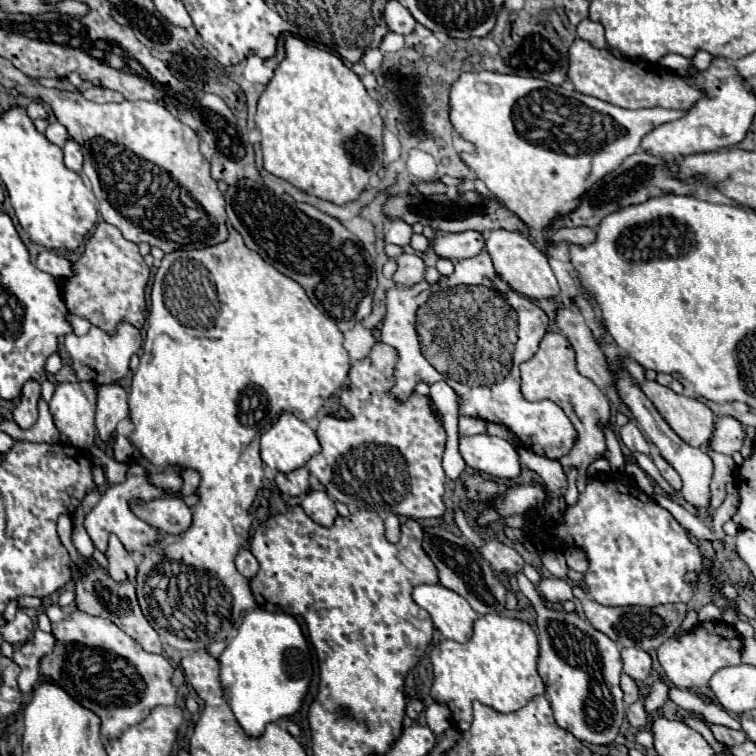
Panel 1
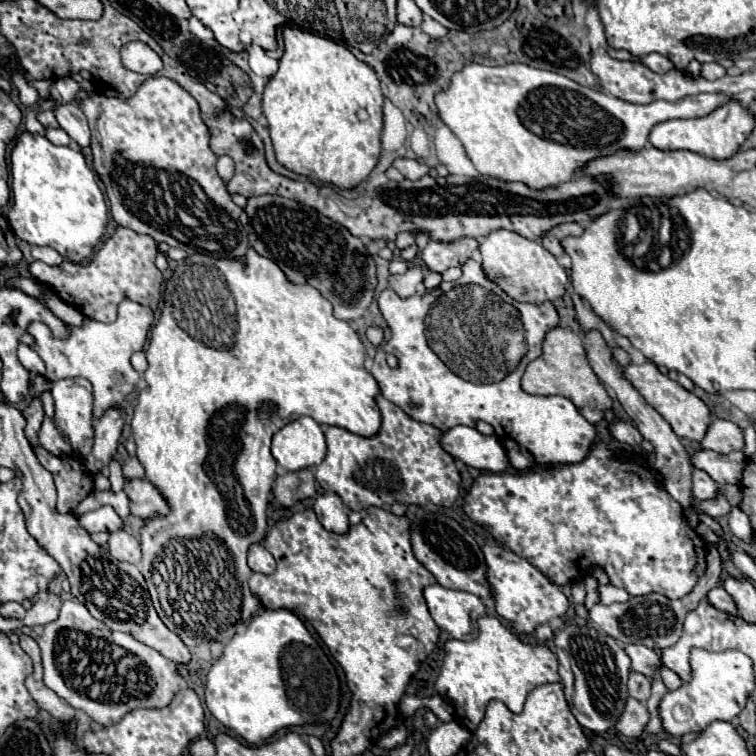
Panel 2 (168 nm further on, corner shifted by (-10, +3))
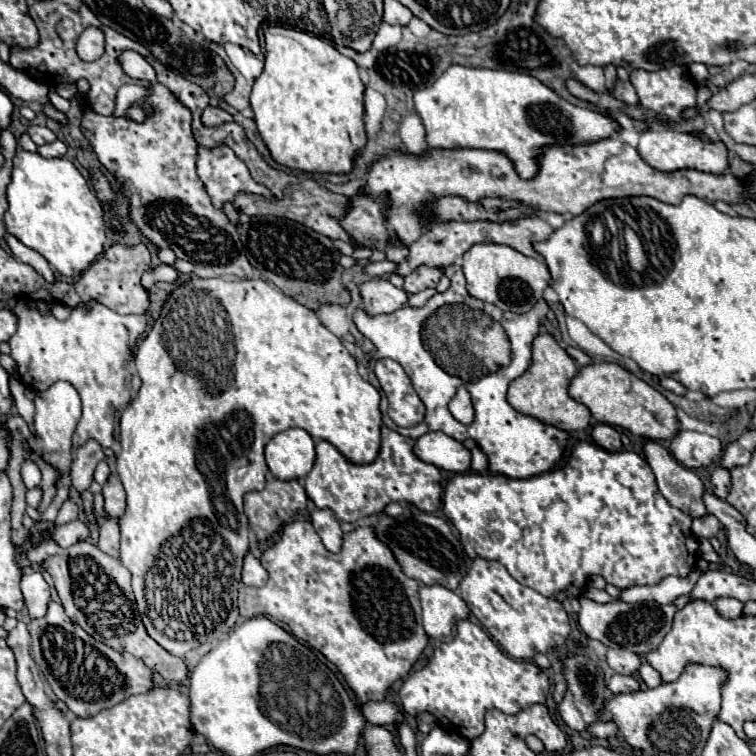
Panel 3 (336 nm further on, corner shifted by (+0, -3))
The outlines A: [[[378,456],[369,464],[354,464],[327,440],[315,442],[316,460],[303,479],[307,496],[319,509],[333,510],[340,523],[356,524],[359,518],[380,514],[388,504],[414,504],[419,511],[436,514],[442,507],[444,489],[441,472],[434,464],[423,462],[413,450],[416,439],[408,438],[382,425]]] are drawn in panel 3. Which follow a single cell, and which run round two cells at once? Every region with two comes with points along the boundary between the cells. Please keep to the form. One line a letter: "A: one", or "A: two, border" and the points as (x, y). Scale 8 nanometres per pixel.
A: one

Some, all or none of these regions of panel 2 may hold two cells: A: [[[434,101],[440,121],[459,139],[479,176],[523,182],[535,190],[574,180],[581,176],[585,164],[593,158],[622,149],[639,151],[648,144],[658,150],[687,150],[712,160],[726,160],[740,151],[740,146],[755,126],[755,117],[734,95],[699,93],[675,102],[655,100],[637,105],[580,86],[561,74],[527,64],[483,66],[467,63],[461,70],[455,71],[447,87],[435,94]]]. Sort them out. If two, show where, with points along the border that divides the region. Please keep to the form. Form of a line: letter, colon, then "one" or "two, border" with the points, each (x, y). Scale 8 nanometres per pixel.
A: two, border (735, 99), (720, 105), (705, 116), (660, 121), (650, 130), (647, 139), (649, 143)

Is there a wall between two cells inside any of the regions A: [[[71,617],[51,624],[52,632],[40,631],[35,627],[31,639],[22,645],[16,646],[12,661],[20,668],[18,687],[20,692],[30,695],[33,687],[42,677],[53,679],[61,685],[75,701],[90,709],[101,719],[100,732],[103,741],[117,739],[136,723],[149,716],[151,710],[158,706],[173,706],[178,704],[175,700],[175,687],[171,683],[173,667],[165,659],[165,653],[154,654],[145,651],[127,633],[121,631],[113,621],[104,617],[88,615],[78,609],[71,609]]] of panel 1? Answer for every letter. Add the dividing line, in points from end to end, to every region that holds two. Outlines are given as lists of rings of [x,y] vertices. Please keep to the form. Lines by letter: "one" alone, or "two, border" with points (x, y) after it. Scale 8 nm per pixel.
A: two, border (52, 632), (56, 642), (52, 650), (39, 663), (39, 673), (42, 676)

